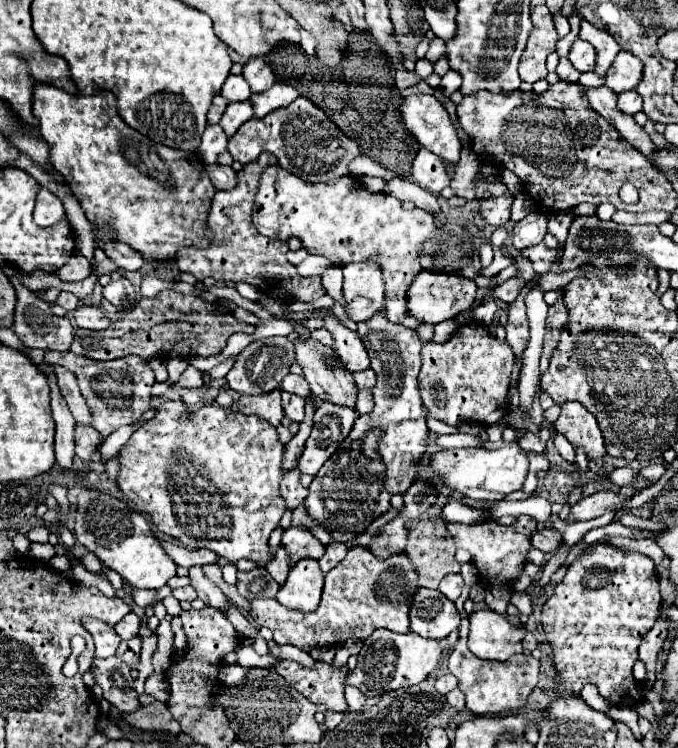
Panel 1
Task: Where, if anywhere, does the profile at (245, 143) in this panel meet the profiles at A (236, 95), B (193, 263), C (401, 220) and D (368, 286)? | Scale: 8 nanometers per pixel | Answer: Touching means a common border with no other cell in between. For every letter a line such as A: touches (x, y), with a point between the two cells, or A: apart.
A: apart
B: touches (260, 154)
C: touches (308, 180)
D: apart

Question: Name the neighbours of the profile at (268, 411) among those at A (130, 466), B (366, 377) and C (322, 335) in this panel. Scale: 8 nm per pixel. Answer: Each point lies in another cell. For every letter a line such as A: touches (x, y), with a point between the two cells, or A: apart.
A: touches (256, 415)
B: apart
C: apart

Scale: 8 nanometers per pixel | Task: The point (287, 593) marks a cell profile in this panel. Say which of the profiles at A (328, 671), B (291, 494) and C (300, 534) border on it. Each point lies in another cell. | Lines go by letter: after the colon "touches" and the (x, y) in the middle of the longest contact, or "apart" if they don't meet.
A: apart
B: apart
C: touches (304, 558)

